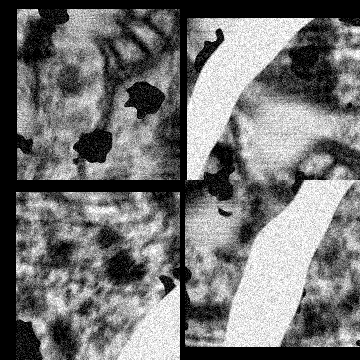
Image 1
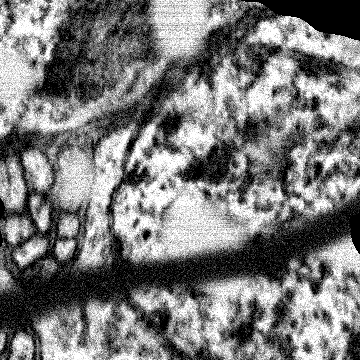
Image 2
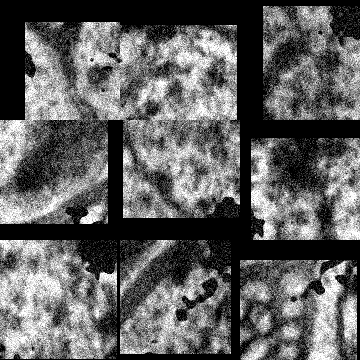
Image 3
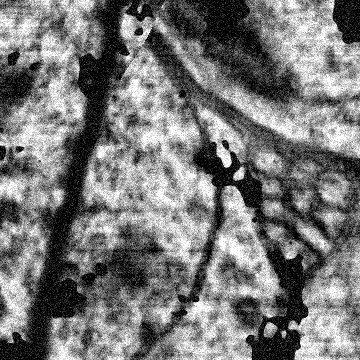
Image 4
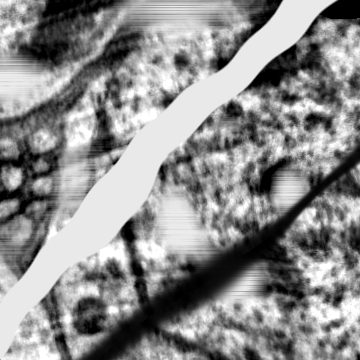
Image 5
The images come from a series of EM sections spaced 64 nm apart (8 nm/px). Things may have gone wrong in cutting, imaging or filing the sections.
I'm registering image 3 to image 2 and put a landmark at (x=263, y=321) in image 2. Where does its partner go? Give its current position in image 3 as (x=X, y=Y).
(x=308, y=225)

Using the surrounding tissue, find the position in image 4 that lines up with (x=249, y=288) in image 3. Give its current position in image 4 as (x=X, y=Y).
(x=309, y=164)

